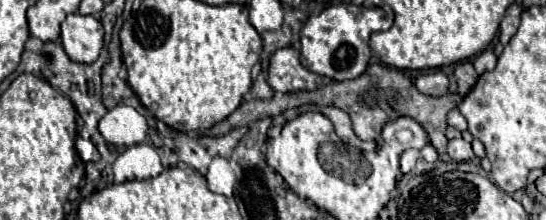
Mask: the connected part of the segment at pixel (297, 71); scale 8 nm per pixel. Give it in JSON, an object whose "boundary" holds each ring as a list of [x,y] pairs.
{"boundary":[[[281,48],[271,56],[269,62],[269,86],[277,92],[295,92],[293,80],[303,80],[303,90],[317,90],[323,84],[323,76],[309,72],[303,68],[299,60],[299,50],[295,48]]]}

